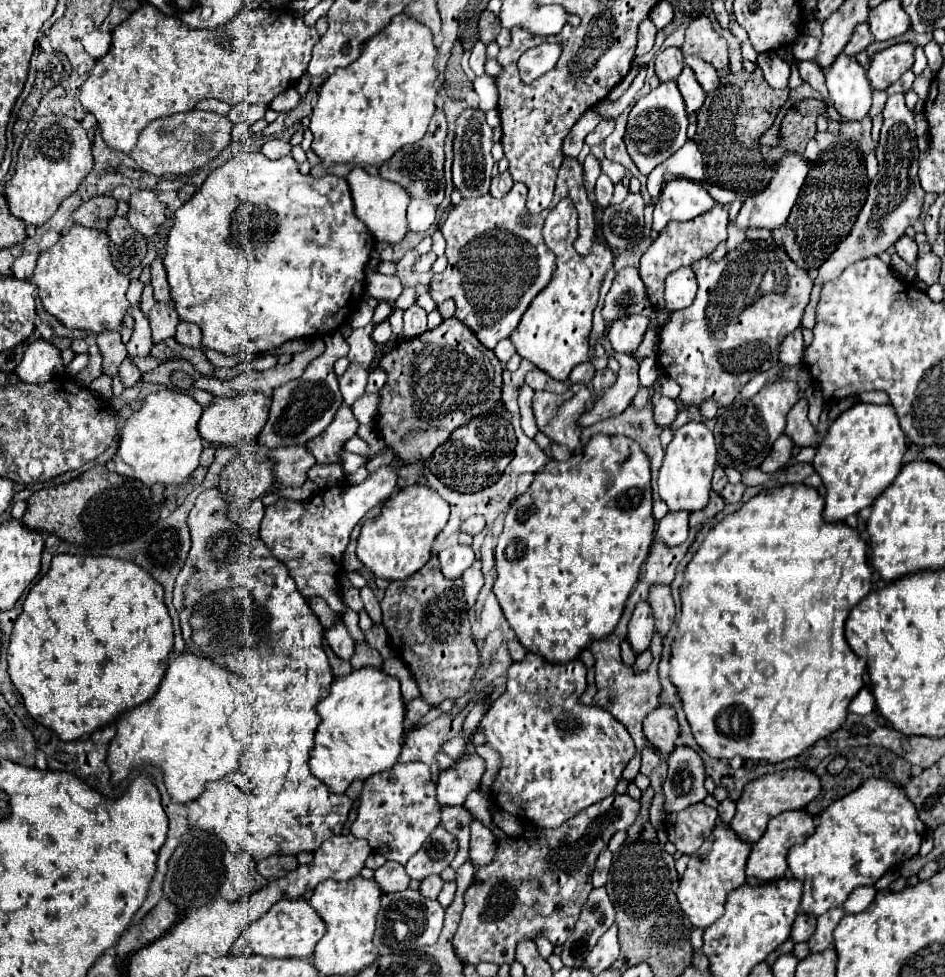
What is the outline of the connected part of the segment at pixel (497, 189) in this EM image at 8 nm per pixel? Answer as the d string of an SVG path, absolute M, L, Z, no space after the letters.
M508 172L498 174L496 178L492 178L490 194L492 194L494 198L502 198L504 194L508 194L508 192L510 192L510 188L512 188L512 186L514 186L514 180L512 180L512 176L510 176Z

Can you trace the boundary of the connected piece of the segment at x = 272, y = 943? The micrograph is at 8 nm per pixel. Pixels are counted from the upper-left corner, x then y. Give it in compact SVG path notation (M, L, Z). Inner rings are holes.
M280 900L276 902L262 918L252 922L246 928L246 936L254 954L260 956L296 956L296 958L310 958L314 954L314 946L324 936L326 926L318 912L306 900Z

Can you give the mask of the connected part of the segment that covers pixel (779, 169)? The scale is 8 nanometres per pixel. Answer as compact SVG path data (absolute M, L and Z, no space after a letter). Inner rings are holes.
M784 152L780 156L780 160L776 160L772 164L772 180L768 182L768 186L754 194L754 196L748 196L734 220L734 224L740 228L740 230L748 230L748 228L766 228L766 230L776 230L780 228L786 220L788 220L788 214L792 210L792 206L796 204L798 200L798 194L806 182L806 176L812 168L812 162L806 160L806 156L802 152Z

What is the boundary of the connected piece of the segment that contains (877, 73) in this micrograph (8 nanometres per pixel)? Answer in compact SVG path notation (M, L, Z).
M902 42L876 52L870 60L868 80L874 90L886 90L914 64L914 44Z

